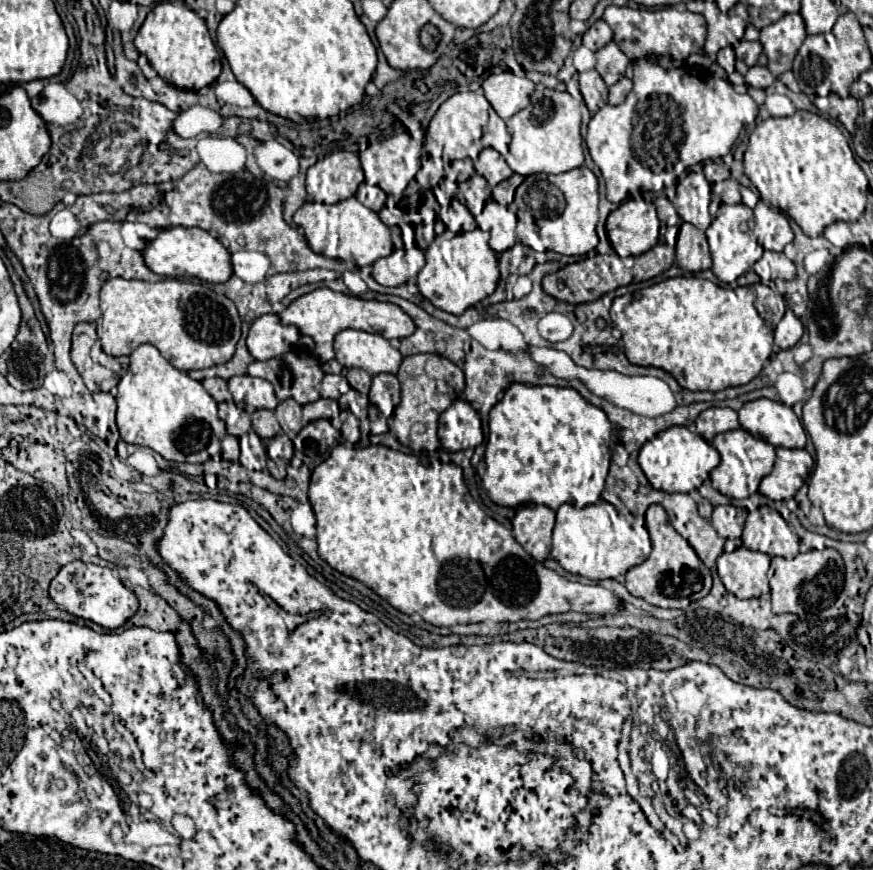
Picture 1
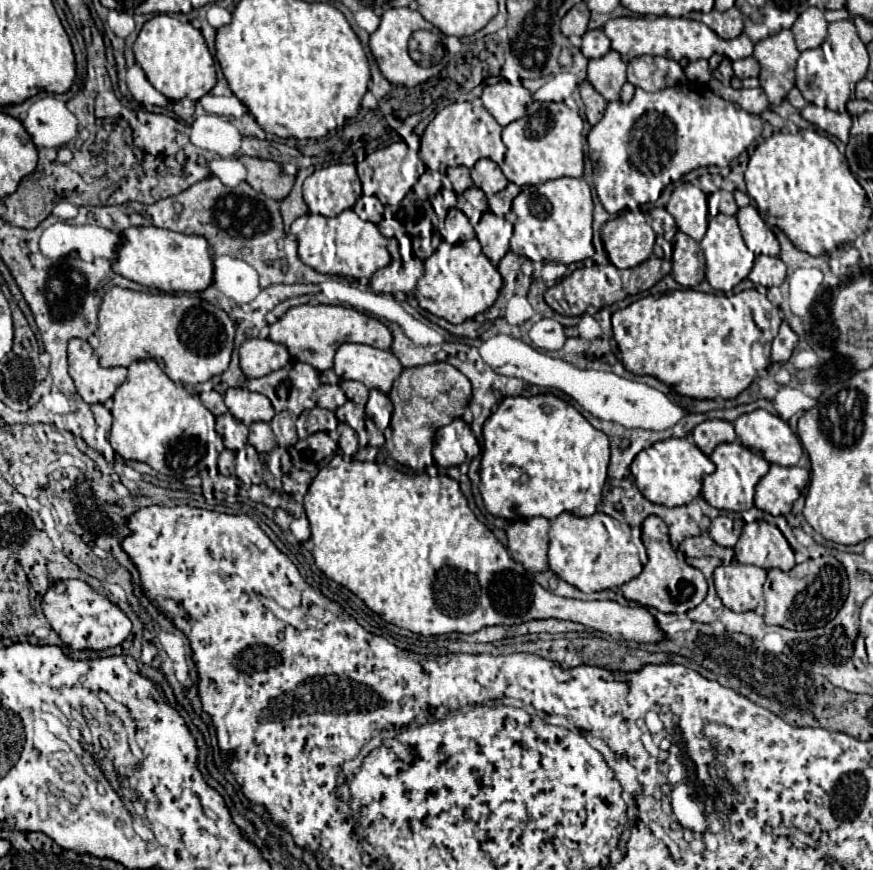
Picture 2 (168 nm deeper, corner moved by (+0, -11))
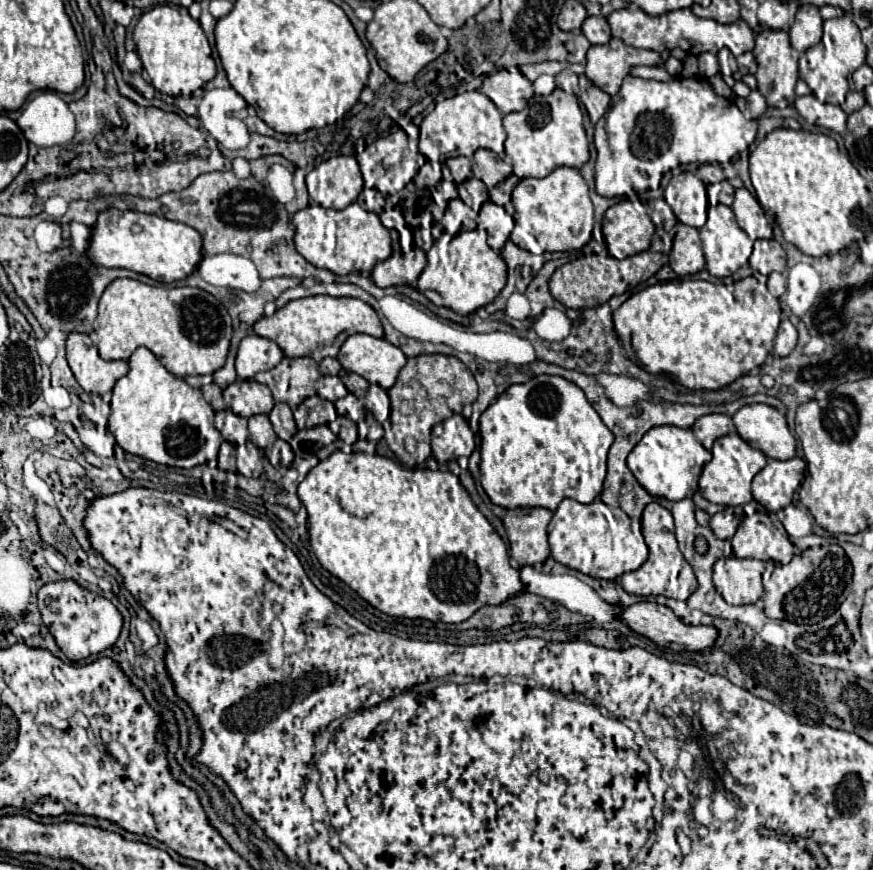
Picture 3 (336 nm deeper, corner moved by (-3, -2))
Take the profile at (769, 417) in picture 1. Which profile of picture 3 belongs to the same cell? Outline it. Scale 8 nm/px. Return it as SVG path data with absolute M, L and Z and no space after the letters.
M747 404L735 416L737 434L757 446L767 458L789 460L795 456L795 438L789 432L785 416L767 404Z

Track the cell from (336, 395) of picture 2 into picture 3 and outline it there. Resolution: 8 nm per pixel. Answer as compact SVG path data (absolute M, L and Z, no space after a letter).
M321 376L315 384L315 390L317 390L317 396L321 396L329 402L335 402L335 400L349 394L347 388L343 386L343 382L337 376Z

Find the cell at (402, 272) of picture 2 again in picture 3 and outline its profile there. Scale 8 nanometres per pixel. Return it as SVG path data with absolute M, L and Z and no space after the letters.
M391 230L395 240L393 240L393 254L377 262L373 268L373 282L379 288L387 286L399 286L399 284L415 284L419 274L423 272L427 264L427 256L421 248L413 244L413 236L405 234L403 230Z

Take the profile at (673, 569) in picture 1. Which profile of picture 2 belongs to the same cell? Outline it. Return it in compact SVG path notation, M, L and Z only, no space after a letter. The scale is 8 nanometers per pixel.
M650 515L642 523L642 541L648 551L648 563L644 565L642 573L636 579L630 579L628 583L622 585L624 597L640 603L642 607L654 607L662 613L686 613L686 611L698 607L708 593L706 579L704 579L702 571L690 567L672 549L670 539L668 539L668 527L660 517Z

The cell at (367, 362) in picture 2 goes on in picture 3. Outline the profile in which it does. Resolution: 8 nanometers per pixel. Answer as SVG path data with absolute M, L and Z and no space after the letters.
M353 334L343 342L337 360L343 370L361 374L369 384L379 384L389 390L395 384L399 370L405 366L407 356L385 338Z

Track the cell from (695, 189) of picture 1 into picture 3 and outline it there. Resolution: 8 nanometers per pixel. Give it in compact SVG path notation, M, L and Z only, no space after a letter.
M681 172L665 188L665 202L679 222L701 228L711 206L717 206L721 183L703 184L695 174Z

